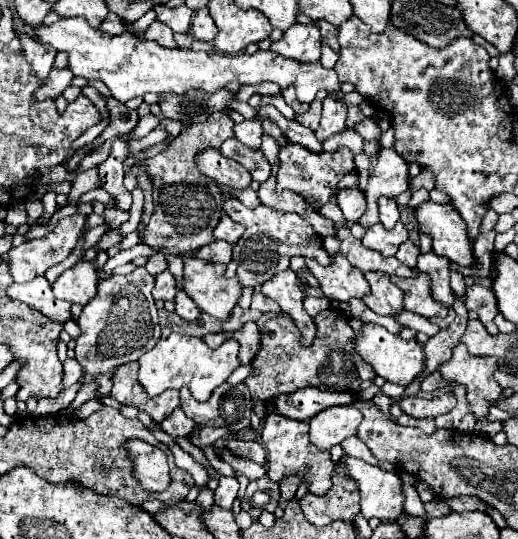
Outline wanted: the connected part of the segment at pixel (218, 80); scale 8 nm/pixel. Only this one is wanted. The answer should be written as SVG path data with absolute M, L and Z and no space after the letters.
M67 17L61 19L59 23L53 23L51 27L41 25L37 29L39 41L53 45L57 51L69 53L69 69L73 75L103 81L111 89L113 97L121 103L133 97L143 97L149 91L187 93L191 89L205 89L209 93L215 93L217 89L223 89L231 81L237 81L239 85L259 85L263 81L273 81L283 89L293 85L297 91L297 99L301 103L311 103L321 89L335 93L341 87L337 73L333 69L325 69L319 61L299 63L285 59L273 51L257 51L253 55L247 53L227 55L219 51L205 53L191 49L167 49L161 47L157 41L137 39L129 31L115 37L105 35L99 29L87 25L83 17Z

